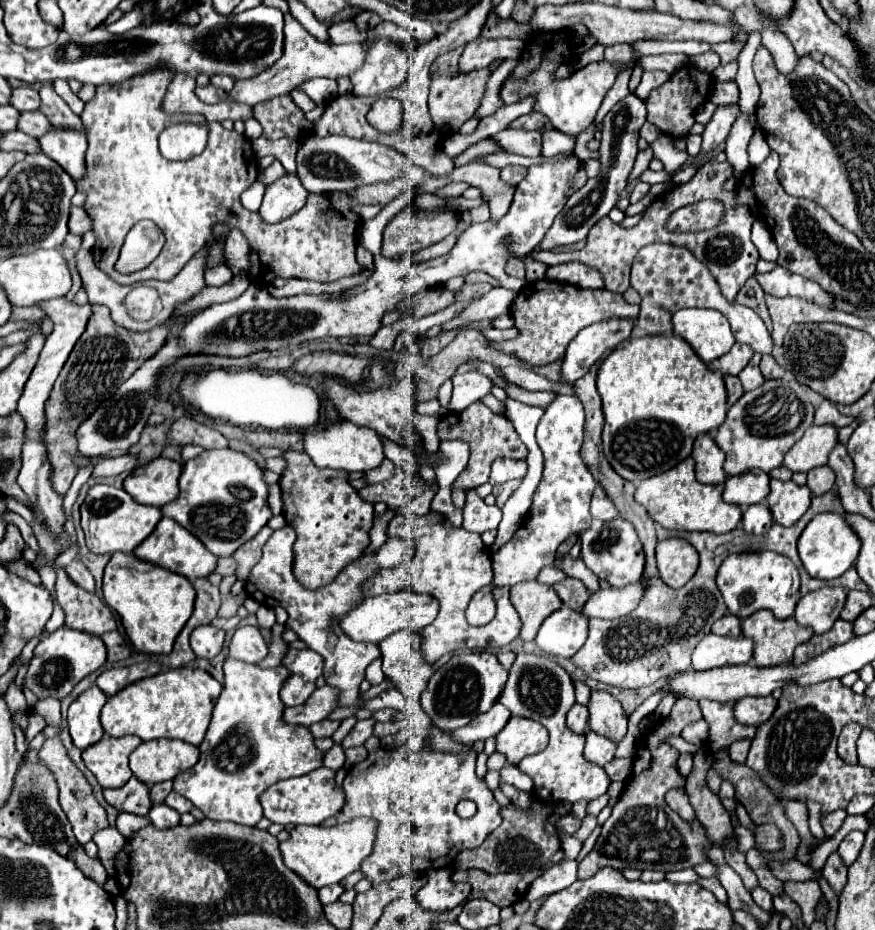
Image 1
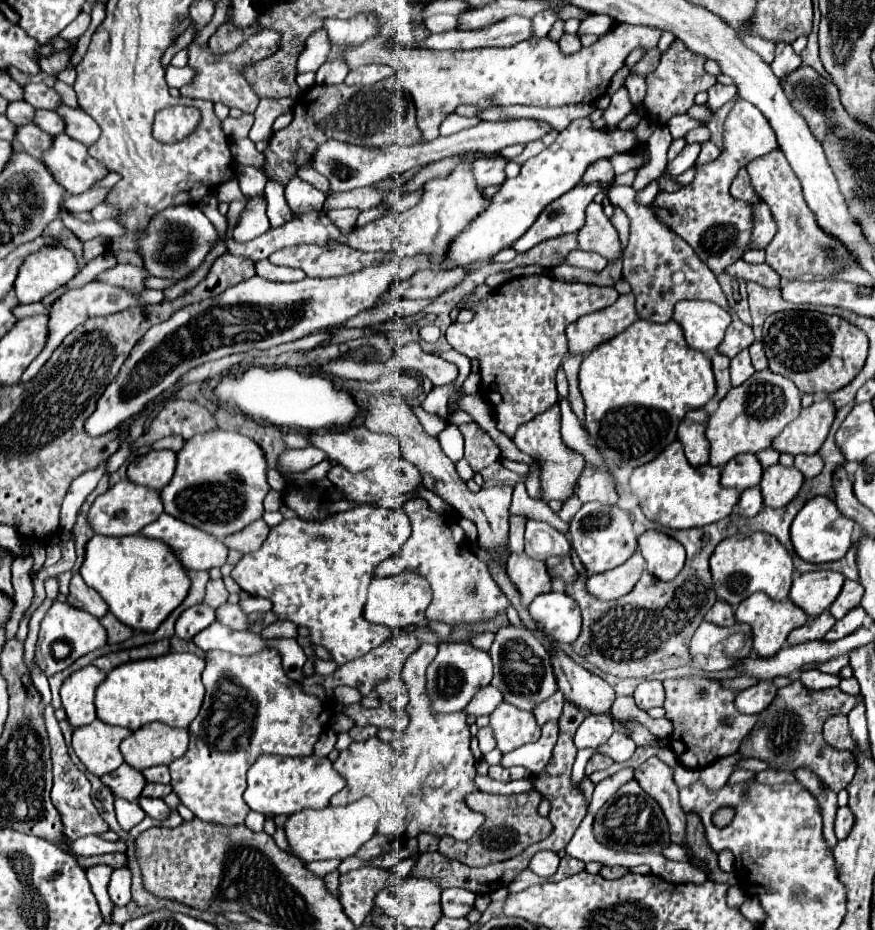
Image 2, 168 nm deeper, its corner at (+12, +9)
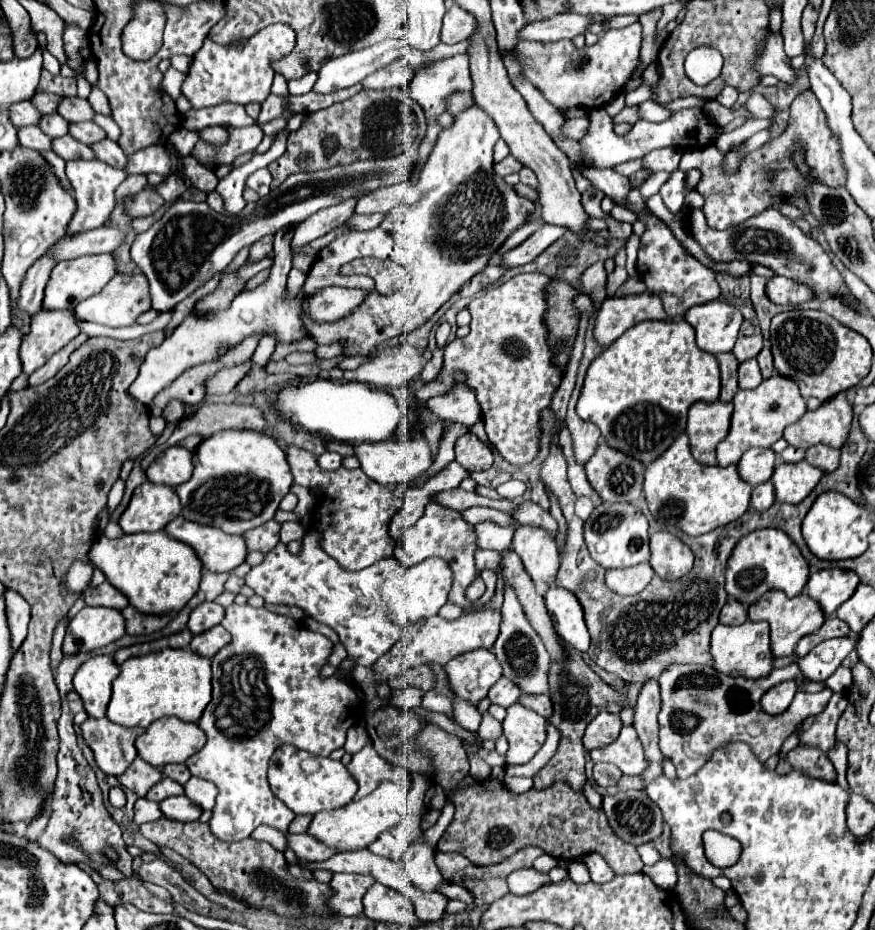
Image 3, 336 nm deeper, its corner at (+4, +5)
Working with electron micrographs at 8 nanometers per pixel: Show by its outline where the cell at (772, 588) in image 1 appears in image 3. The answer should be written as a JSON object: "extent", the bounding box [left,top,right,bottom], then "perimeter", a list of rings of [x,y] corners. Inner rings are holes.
{"extent":[726,527,808,605],"perimeter":[[[768,527],[748,533],[738,541],[728,559],[726,593],[742,601],[744,605],[754,603],[770,589],[780,589],[788,597],[794,597],[802,593],[806,581],[808,581],[808,563],[802,557],[796,543],[786,533],[780,533],[780,529]]]}

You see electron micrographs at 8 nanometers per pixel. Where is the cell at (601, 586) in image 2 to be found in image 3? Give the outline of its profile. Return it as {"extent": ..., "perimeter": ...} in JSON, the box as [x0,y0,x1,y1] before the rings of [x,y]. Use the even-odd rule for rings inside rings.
{"extent":[606,563,654,595],"perimeter":[[[640,563],[636,567],[626,569],[608,569],[606,585],[620,595],[636,595],[650,583],[652,575],[654,569],[648,563]]]}

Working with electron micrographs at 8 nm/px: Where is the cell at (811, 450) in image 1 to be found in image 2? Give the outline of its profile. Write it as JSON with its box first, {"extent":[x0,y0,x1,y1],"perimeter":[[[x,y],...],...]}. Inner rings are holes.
{"extent":[772,399,834,453],"perimeter":[[[828,399],[812,403],[808,409],[802,409],[800,417],[784,427],[784,431],[772,441],[772,447],[778,453],[818,453],[822,447],[830,425],[834,421],[834,405]]]}

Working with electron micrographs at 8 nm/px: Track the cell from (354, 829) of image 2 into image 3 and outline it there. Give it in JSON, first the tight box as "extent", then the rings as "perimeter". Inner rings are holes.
{"extent":[308,783,400,851],"perimeter":[[[382,783],[380,787],[376,787],[376,791],[362,797],[360,801],[352,801],[352,803],[348,803],[342,809],[336,809],[336,811],[316,813],[308,833],[314,835],[316,839],[320,839],[322,843],[326,843],[328,847],[334,847],[338,851],[366,849],[372,841],[378,839],[380,833],[388,831],[390,827],[394,827],[400,821],[398,813],[394,813],[394,803],[392,803],[394,799],[392,799],[390,787],[394,787],[394,785]]]}

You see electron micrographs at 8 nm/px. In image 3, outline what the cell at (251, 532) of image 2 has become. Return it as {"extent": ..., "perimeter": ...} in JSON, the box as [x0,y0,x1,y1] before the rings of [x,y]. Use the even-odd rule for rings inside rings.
{"extent":[244,521,280,553],"perimeter":[[[268,521],[268,523],[264,523],[264,527],[256,527],[248,533],[244,533],[244,539],[246,539],[246,545],[250,551],[268,553],[280,541],[280,523]]]}

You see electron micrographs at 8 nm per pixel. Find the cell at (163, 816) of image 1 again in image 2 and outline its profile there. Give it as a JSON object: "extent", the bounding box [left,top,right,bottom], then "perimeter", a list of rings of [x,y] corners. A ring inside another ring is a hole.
{"extent":[138,797,170,821],"perimeter":[[[140,797],[138,799],[138,805],[142,807],[142,811],[152,817],[152,819],[158,819],[158,821],[164,821],[168,819],[170,815],[170,809],[166,807],[166,803],[162,799],[148,799],[148,797]]]}

